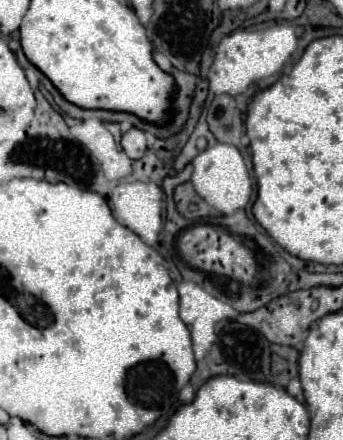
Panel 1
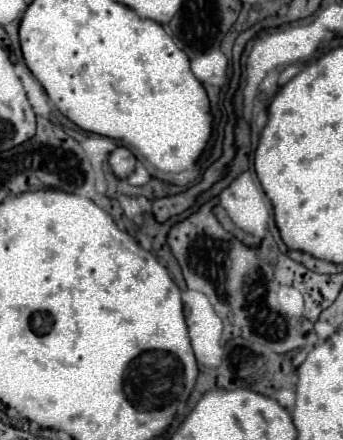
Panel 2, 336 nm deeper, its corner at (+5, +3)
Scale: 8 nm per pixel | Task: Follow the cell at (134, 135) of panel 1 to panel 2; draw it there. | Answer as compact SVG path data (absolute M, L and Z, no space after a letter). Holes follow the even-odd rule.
M117 147L109 157L109 165L117 179L127 179L133 173L135 163L137 163L137 159L127 147Z

